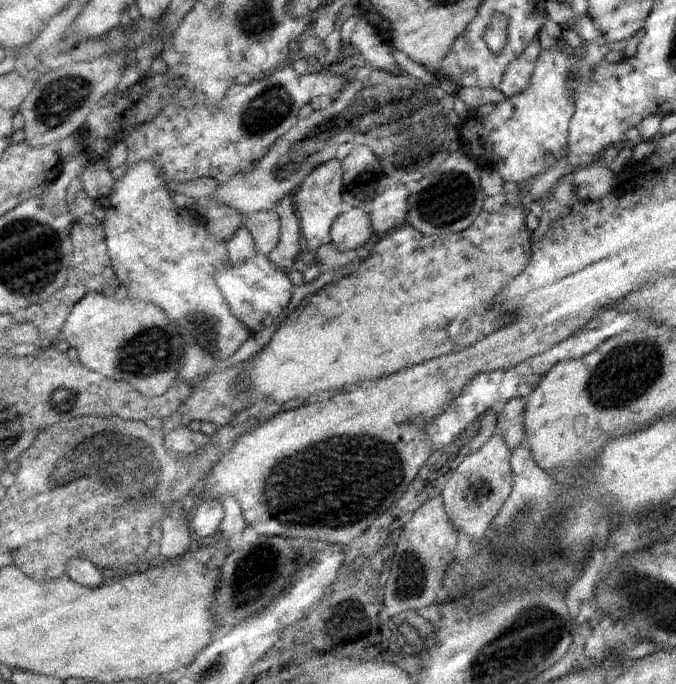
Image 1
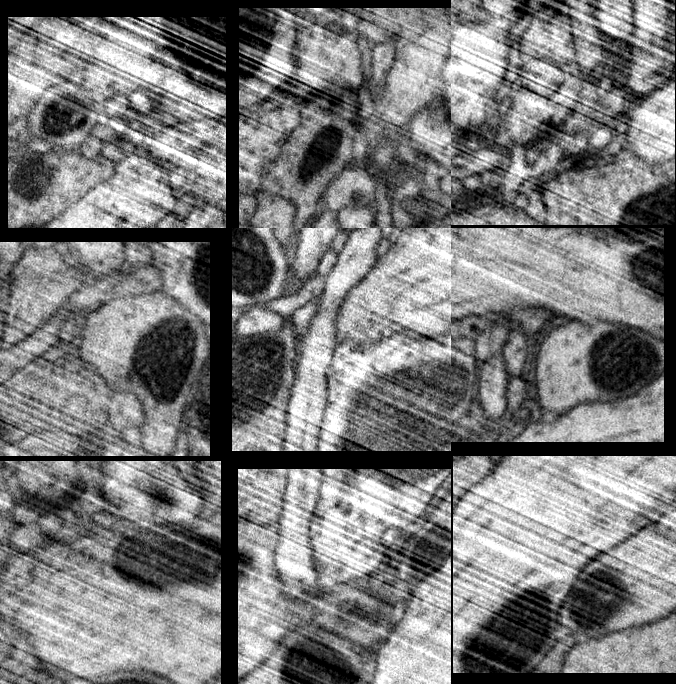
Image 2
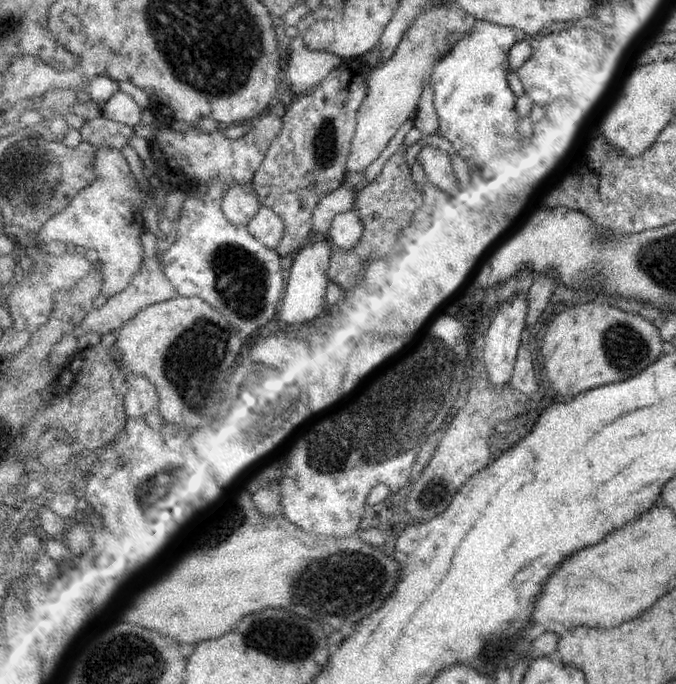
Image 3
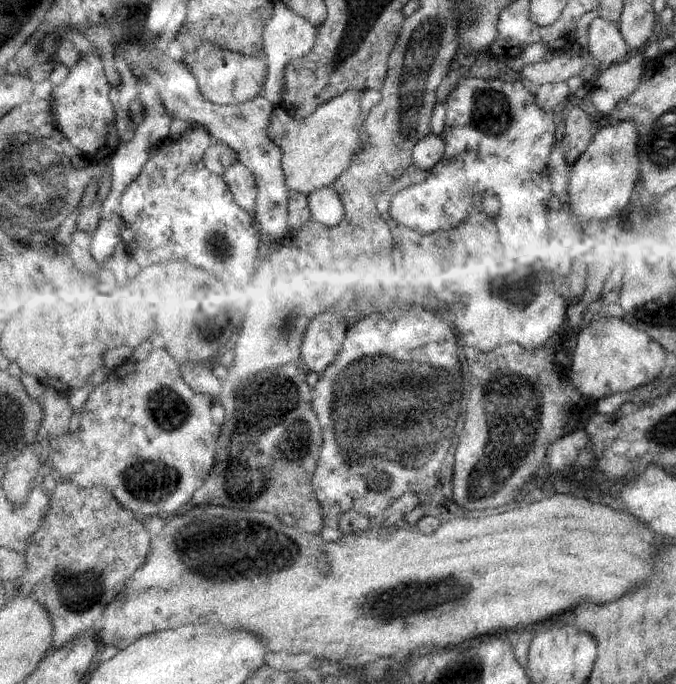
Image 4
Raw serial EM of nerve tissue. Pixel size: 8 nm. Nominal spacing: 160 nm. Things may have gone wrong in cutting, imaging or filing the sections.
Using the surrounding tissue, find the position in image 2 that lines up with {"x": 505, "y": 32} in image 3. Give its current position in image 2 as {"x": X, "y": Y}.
{"x": 497, "y": 8}

